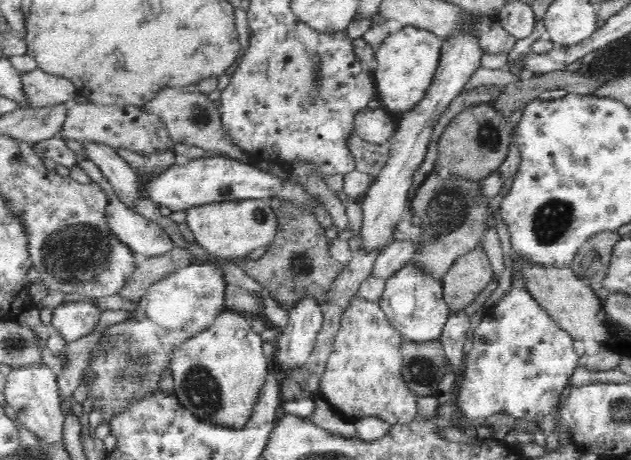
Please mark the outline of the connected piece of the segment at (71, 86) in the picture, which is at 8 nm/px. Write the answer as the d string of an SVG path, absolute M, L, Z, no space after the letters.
M39 67L22 74L22 84L31 108L65 104L78 95L78 88L69 78L48 74Z

